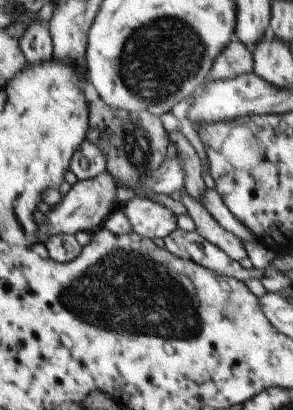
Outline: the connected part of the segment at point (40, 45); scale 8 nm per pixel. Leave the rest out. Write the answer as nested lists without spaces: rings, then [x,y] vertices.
[[[33,22],[20,37],[19,45],[29,66],[53,60],[53,46],[47,23]]]

